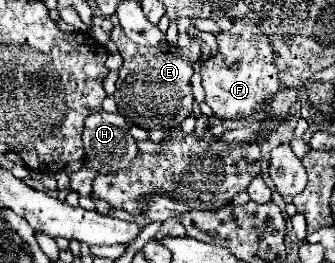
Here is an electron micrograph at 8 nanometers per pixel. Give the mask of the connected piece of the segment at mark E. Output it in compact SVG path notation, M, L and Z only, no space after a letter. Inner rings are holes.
M111 16L113 22L110 40L118 46L122 54L120 78L116 82L114 100L118 104L118 112L128 118L128 124L136 124L144 130L170 130L178 128L192 114L192 64L198 62L201 49L197 43L186 48L178 48L174 44L162 42L156 48L142 48L126 38L117 16Z

